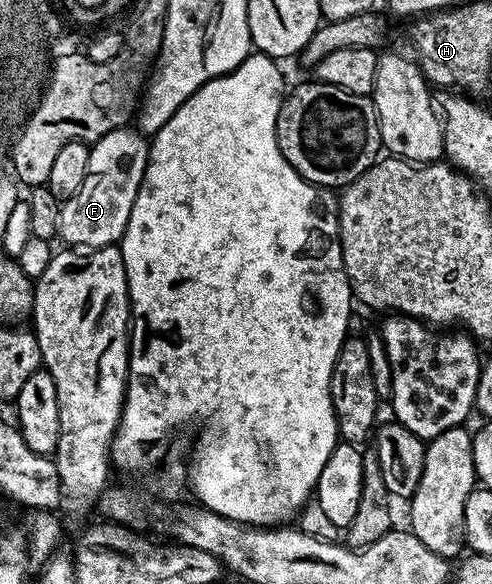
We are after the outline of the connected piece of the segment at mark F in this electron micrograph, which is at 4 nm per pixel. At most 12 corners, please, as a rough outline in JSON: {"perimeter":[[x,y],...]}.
{"perimeter":[[135,127],[90,146],[81,191],[59,206],[58,240],[122,242],[145,175]]}

